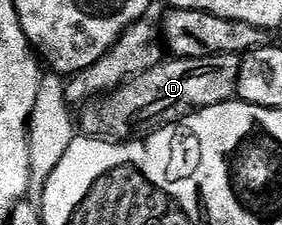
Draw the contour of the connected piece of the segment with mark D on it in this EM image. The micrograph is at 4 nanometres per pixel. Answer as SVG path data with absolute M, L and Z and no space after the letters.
M236 54L162 60L108 96L90 101L81 118L79 116L80 133L111 142L136 140L154 130L180 123L203 108L234 101L240 75L241 58Z

